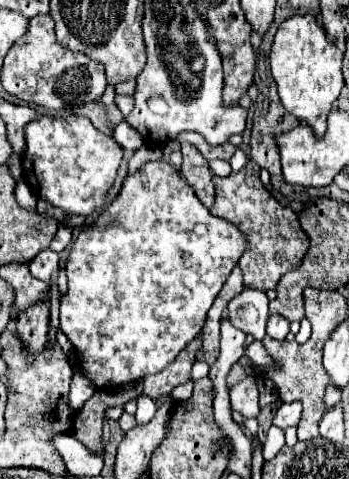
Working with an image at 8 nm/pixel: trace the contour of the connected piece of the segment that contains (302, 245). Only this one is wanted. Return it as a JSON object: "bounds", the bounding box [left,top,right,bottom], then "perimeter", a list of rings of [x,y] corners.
{"bounds":[209,163,309,291],"perimeter":[[[247,163],[239,173],[231,173],[225,179],[215,177],[213,183],[215,203],[209,209],[211,215],[237,225],[237,229],[247,237],[247,249],[239,259],[245,287],[259,291],[275,289],[277,281],[287,271],[297,269],[305,253],[309,251],[309,237],[303,233],[299,225],[298,214],[291,207],[281,205],[277,199],[271,197],[271,193],[263,187],[259,179],[257,165]]]}

